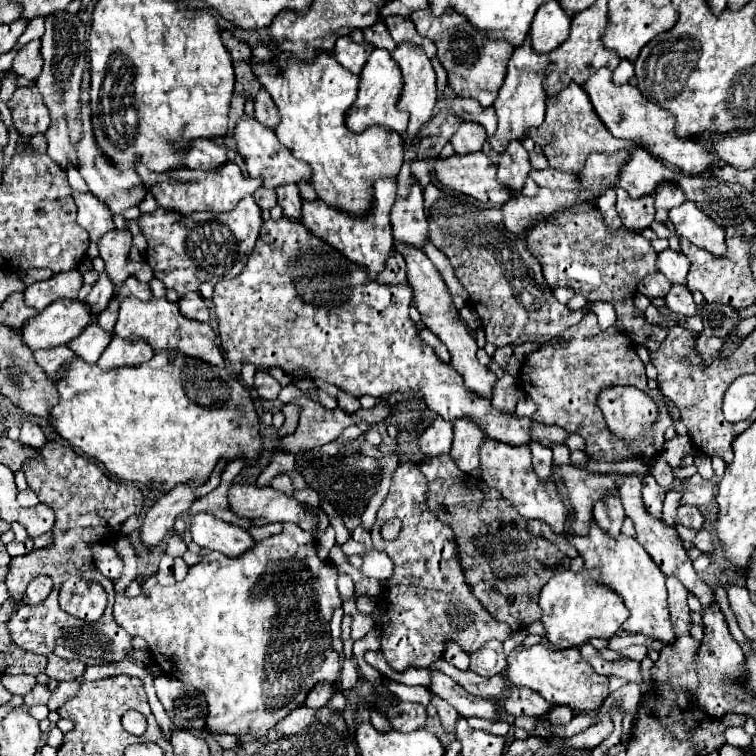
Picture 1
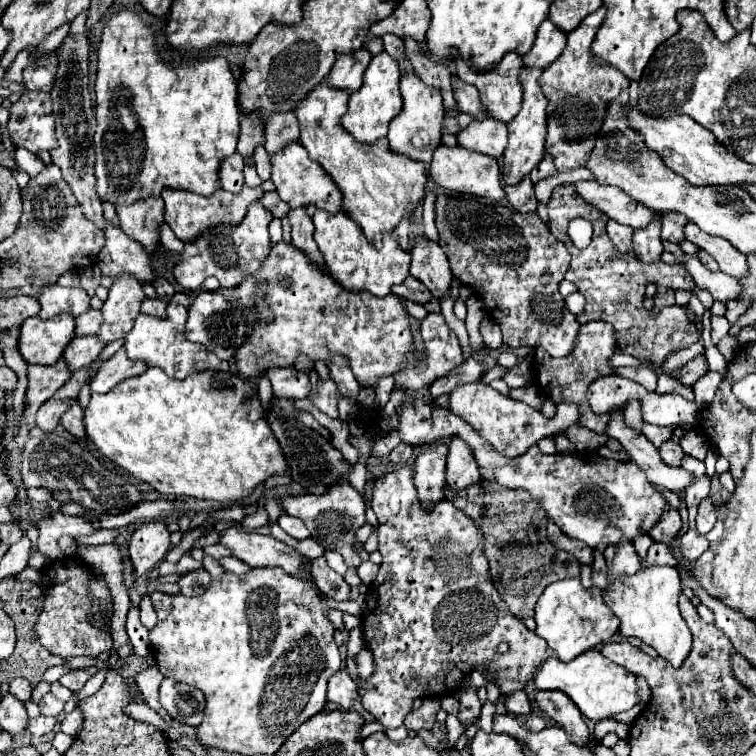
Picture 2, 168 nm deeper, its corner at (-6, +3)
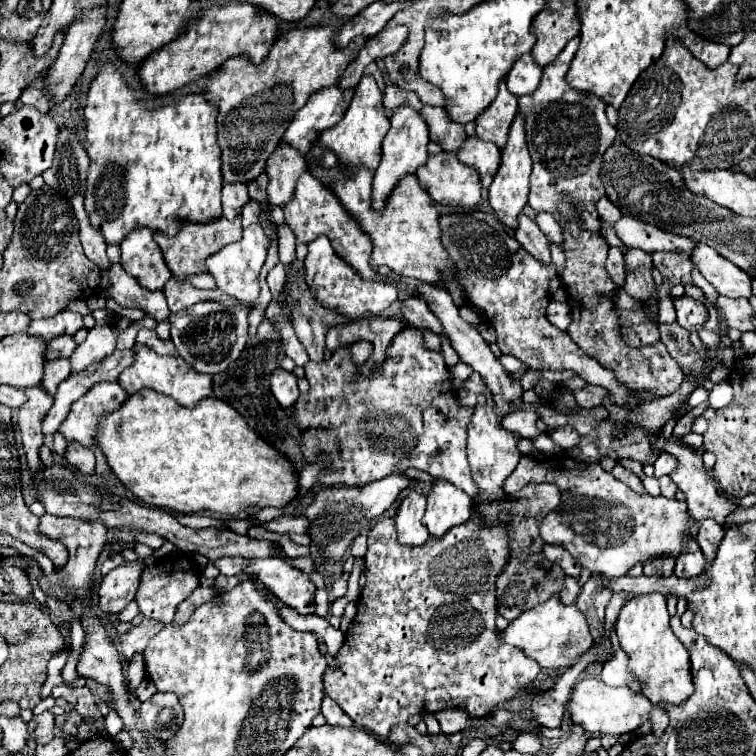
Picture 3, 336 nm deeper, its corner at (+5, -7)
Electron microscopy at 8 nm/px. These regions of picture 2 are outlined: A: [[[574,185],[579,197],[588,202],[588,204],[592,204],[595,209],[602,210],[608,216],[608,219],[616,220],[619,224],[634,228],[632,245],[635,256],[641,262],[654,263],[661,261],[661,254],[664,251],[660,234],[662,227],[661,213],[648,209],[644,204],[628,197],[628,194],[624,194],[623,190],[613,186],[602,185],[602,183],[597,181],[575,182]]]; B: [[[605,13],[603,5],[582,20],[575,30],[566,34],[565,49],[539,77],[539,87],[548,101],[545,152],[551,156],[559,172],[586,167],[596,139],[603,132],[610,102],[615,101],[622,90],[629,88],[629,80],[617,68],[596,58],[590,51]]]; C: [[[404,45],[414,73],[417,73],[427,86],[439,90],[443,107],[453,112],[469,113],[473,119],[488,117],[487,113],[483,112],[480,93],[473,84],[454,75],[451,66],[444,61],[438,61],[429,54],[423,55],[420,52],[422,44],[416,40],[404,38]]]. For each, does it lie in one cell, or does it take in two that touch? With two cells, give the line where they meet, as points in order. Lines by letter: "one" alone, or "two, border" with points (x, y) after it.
A: two, border (660, 217), (656, 216), (646, 226), (634, 229)
B: one
C: two, border (452, 71), (449, 80), (458, 111)

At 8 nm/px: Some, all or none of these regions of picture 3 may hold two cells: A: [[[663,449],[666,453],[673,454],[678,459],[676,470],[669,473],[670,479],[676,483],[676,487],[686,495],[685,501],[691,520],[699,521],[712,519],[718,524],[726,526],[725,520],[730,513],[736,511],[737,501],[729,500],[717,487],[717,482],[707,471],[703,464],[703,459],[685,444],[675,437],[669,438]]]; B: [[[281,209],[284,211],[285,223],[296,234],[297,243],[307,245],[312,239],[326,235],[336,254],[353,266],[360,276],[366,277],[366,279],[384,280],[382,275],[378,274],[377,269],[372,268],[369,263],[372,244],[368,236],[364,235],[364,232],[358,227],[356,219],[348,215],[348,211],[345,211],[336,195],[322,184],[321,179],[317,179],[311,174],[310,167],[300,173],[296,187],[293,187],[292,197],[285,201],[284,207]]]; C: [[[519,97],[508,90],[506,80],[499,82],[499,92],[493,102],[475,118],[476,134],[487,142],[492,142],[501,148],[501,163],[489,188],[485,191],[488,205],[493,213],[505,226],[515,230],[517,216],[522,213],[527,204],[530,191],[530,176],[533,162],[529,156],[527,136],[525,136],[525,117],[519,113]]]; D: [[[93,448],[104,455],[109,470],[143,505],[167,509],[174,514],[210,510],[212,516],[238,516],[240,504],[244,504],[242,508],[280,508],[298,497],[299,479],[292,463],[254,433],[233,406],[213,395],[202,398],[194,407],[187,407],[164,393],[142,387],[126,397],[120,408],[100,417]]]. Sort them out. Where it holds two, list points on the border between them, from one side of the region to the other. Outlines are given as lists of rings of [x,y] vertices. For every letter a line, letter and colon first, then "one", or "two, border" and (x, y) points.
A: one
B: one
C: two, border (518, 112), (509, 125), (503, 149)
D: one

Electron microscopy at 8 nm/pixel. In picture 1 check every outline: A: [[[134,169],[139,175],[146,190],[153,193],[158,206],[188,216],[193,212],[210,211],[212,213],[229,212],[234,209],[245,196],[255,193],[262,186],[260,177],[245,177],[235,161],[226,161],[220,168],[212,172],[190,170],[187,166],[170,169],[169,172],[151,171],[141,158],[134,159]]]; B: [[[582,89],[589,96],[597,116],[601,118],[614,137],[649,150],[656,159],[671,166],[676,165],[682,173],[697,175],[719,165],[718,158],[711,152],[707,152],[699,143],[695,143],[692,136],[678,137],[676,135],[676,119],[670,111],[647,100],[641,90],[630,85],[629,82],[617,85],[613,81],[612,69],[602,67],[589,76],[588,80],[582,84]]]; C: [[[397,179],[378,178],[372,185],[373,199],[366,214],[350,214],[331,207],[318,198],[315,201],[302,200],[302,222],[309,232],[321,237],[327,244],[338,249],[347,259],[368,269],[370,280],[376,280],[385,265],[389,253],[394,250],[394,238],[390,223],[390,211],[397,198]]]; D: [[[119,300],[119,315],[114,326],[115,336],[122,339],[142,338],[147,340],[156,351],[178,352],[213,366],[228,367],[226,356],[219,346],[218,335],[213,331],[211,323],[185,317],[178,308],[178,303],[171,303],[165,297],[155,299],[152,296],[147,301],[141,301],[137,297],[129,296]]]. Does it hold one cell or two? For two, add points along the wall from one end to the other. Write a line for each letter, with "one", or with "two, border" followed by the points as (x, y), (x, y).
A: one
B: one
C: one
D: one

